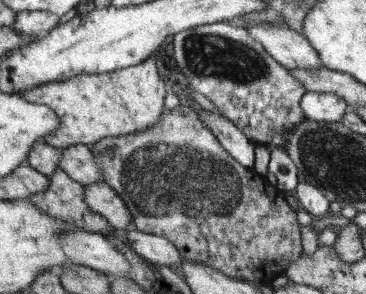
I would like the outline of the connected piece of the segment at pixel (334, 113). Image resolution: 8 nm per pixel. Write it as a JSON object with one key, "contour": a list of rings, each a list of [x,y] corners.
{"contour":[[[305,92],[301,96],[299,108],[303,118],[309,122],[341,122],[343,114],[349,110],[343,98],[335,94],[317,94],[317,92]]]}

